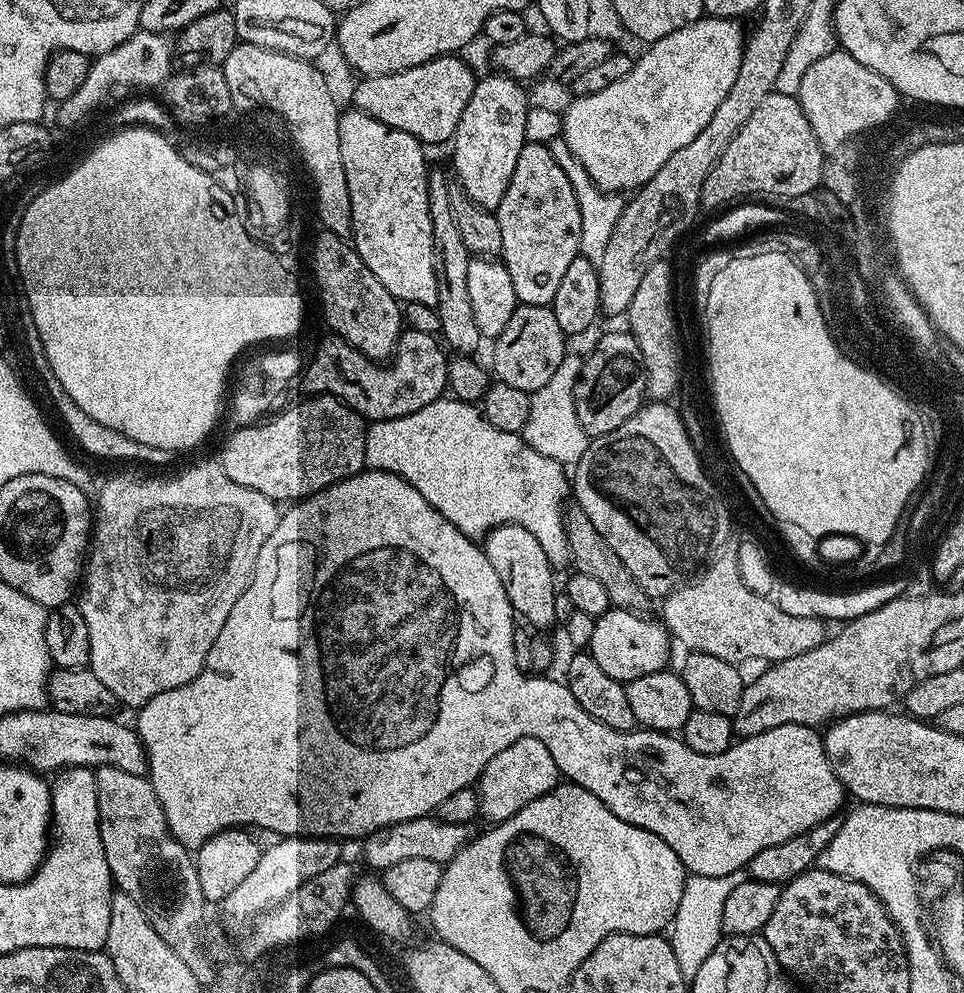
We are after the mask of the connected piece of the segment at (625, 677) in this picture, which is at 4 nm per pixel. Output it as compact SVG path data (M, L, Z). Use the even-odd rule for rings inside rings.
M609 607L608 611L596 617L594 638L590 651L594 662L610 674L610 678L627 682L642 678L644 674L663 672L669 667L668 659L672 656L673 637L659 619L647 620L647 615L627 612L621 608Z

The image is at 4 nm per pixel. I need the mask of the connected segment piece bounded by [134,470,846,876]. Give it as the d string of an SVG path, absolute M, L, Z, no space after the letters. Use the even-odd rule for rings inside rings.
M365 470L358 473L357 476L339 480L336 484L323 488L320 492L314 492L311 496L305 496L303 500L293 503L289 508L292 509L289 512L285 511L281 515L278 526L274 526L274 534L270 534L266 538L266 542L262 542L262 550L258 550L258 558L250 582L246 586L246 590L242 590L242 598L238 598L238 602L234 602L234 610L230 610L230 618L226 618L226 623L222 625L218 638L214 638L214 646L210 646L210 654L206 654L206 662L202 666L198 678L186 682L186 686L178 686L174 690L154 694L154 698L150 698L150 702L146 702L135 713L136 724L134 723L134 731L140 737L144 754L148 757L146 775L152 782L154 794L158 794L158 802L166 814L166 822L168 828L172 831L172 837L178 842L182 842L184 848L197 850L196 848L201 847L203 849L215 832L222 832L226 828L245 826L244 824L248 824L247 826L252 828L274 830L281 838L286 836L315 836L317 838L335 838L340 842L356 839L359 841L361 838L371 836L374 832L383 832L391 824L406 822L419 816L435 813L440 804L446 802L446 798L450 798L450 794L454 794L463 788L473 787L479 781L482 770L490 762L490 758L494 758L494 754L502 754L502 750L506 750L506 746L510 746L517 736L541 740L546 746L546 750L550 750L550 754L554 754L554 762L565 781L590 790L590 794L594 794L594 798L601 800L611 812L618 814L618 818L622 818L627 824L633 824L642 830L650 830L650 834L658 834L658 838L662 838L662 842L666 842L666 846L670 846L670 850L674 850L674 854L678 854L678 858L683 862L685 869L693 876L721 876L722 874L734 874L747 869L748 863L754 858L754 854L758 854L758 850L766 850L766 846L778 846L778 842L786 842L790 838L801 836L802 833L808 832L814 825L821 824L823 820L833 819L837 815L836 811L843 806L844 800L846 801L844 784L834 774L824 754L821 733L815 727L806 724L774 726L770 730L762 730L762 734L737 739L726 750L722 750L722 754L698 754L698 750L690 750L690 746L686 746L683 739L666 732L649 732L647 730L623 732L622 730L614 730L610 726L598 722L598 718L590 718L590 714L586 714L586 710L582 710L582 706L578 706L574 694L570 694L570 690L566 686L562 686L561 681L559 684L558 681L551 680L552 676L548 674L525 674L520 672L514 660L514 642L512 641L514 613L512 604L506 598L506 590L502 586L498 574L494 574L494 566L490 566L483 547L475 539L463 536L436 507L430 502L426 502L426 498L422 498L422 494L418 494L416 487L408 483L403 476L383 470Z

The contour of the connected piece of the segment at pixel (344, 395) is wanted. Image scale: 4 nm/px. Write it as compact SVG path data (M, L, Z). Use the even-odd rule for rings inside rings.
M408 328L401 335L387 366L377 366L373 361L367 360L345 340L331 339L322 341L312 360L310 356L307 361L302 373L304 388L308 391L305 393L334 396L369 421L414 414L414 410L422 410L422 406L441 399L449 387L449 357L444 357L445 349L441 341L436 336L422 334L422 330ZM388 366L389 368L384 368Z

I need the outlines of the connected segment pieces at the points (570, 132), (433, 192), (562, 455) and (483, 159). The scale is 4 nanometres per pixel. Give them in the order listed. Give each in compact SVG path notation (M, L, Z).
M705 15L690 26L682 26L666 38L651 41L639 57L635 57L630 74L614 86L606 86L598 94L576 96L568 109L563 109L564 131L562 138L566 146L586 168L590 178L601 179L600 167L604 164L602 187L609 193L624 194L629 190L642 188L648 180L662 170L666 158L670 158L682 146L693 142L698 134L714 118L714 110L722 103L722 98L730 94L734 78L738 78L738 66L742 66L742 54L746 32L734 20L721 20L718 16Z
M436 170L428 173L428 197L430 198L430 218L434 222L434 238L438 249L438 275L440 286L438 300L434 307L440 319L439 335L449 349L456 354L472 354L482 343L478 330L478 322L474 322L474 305L470 302L470 290L466 290L466 270L470 254L466 246L462 246L462 238L458 234L458 226L454 226L454 214L450 214L450 198L448 197L449 177L446 178Z
M565 355L562 366L554 370L550 382L531 393L530 418L526 418L522 433L525 442L538 450L538 454L546 454L546 458L565 466L575 466L580 461L582 454L586 454L590 439L588 431L578 420L578 410L574 406L574 390L583 365L584 361L579 355Z
M503 74L483 76L477 79L474 94L470 102L466 102L466 110L462 110L462 118L458 122L458 130L451 141L452 162L456 166L455 179L464 187L466 194L478 202L483 208L497 209L506 194L506 186L510 186L510 178L514 174L514 165L518 162L518 154L522 154L526 143L526 114L530 107L528 96L524 93L525 85L521 81Z

